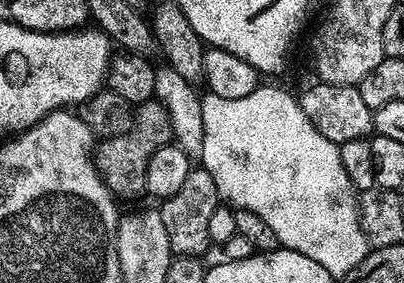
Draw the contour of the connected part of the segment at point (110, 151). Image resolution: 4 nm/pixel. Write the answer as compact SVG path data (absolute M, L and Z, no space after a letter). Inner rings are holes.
M158 99L146 100L136 108L136 126L129 132L105 137L102 145L95 151L92 161L98 171L98 176L106 184L108 191L115 197L130 200L133 196L143 195L146 192L148 182L148 162L160 146L171 143L174 140L172 122L169 121L168 110Z

